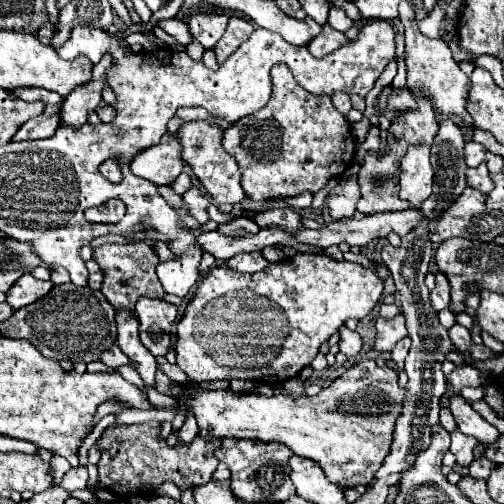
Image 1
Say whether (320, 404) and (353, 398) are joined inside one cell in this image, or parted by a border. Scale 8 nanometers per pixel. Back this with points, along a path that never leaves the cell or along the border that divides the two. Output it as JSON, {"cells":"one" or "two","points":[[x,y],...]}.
{"cells":"one","points":[[336,401]]}

